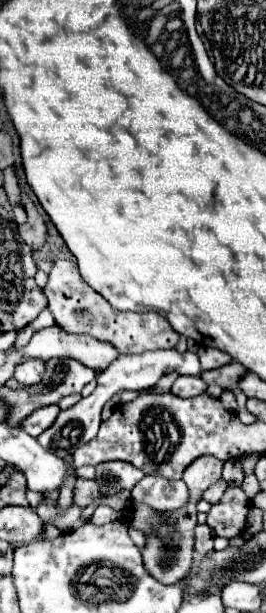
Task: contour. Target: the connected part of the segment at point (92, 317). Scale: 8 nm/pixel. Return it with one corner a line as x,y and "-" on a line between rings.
57,259
53,263
51,273
49,273
49,283
47,283
47,287
43,291
45,291
47,299
49,299
47,309
55,315
55,321
63,331
67,331
67,333
87,333
87,335
91,335
95,339
111,343
123,355
127,355
127,353
145,353
145,351
155,351
155,349
173,349
177,345
177,341
179,341
179,333
155,311
145,311
145,313
115,311
103,297
99,297
97,291
91,291
91,287
81,279
75,261

